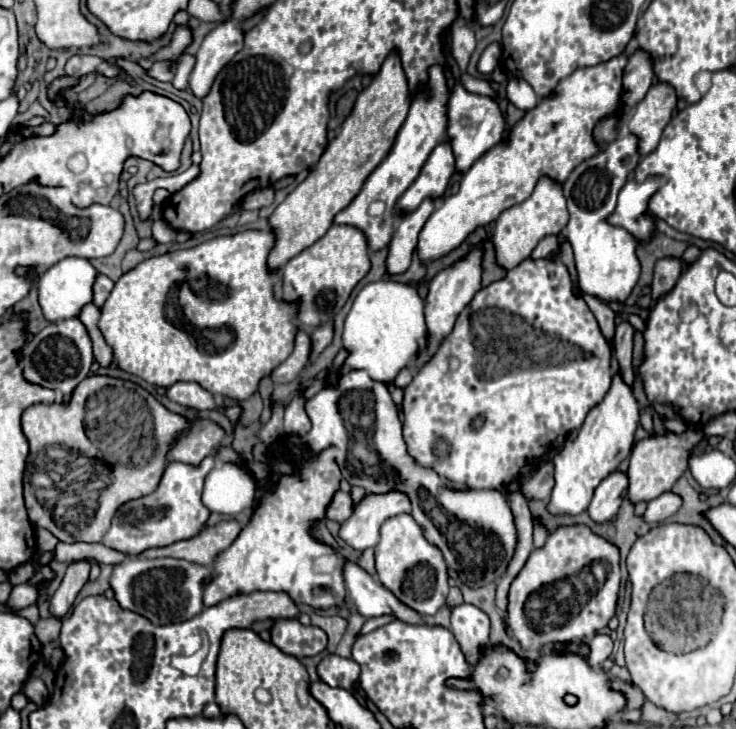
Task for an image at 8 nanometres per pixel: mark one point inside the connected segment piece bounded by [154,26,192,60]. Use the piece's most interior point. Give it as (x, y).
(181, 38)

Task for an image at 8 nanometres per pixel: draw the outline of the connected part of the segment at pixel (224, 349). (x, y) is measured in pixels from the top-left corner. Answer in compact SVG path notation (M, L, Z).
M246 230L208 240L196 248L154 256L126 272L110 292L98 320L100 332L114 350L116 364L162 388L180 380L196 382L214 396L232 398L236 402L250 398L258 390L258 382L290 356L296 336L298 304L276 300L274 288L280 276L266 268L272 244L272 232Z

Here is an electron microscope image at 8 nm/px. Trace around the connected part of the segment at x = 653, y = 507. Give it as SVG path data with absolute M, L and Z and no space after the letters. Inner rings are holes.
M664 492L664 496L658 496L656 500L650 500L644 512L644 520L648 524L660 524L662 520L670 518L674 512L678 512L678 508L682 506L682 500L672 494L672 492Z

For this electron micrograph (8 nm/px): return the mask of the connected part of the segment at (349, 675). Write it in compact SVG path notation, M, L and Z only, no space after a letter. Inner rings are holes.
M328 654L318 664L318 674L328 686L338 686L338 688L350 690L360 676L360 666L352 658Z

